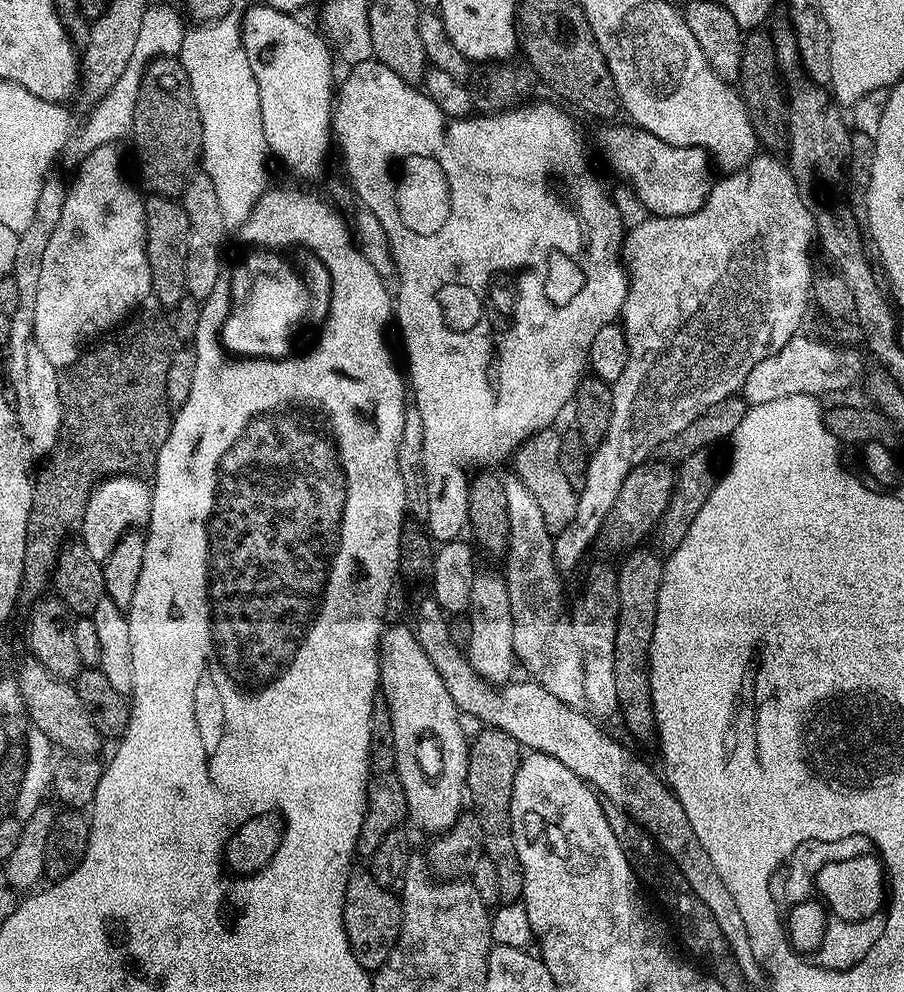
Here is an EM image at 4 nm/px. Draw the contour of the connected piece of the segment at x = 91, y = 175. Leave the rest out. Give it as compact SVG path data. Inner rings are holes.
M104 144L81 159L84 161L81 162L76 177L68 184L62 218L58 218L58 226L54 226L54 234L50 234L46 254L42 254L42 274L38 277L38 306L34 306L32 338L38 350L46 354L50 366L57 370L69 368L80 357L85 345L115 329L135 304L152 296L148 255L144 253L144 239L148 229L144 224L145 197L139 196L124 181L120 156L114 149L112 144Z

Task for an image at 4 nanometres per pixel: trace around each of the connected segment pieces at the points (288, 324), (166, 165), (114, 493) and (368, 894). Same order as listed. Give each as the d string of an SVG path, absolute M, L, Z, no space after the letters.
M252 252L233 270L232 285L228 288L232 305L228 308L228 317L222 320L218 328L221 345L233 357L266 360L287 357L293 351L292 343L299 332L308 332L327 320L328 307L332 301L332 273L326 270L324 263L314 254L303 255L297 260L287 260L276 252Z
M160 56L158 59L150 61L148 69L144 71L142 88L138 90L138 106L134 106L134 122L132 123L132 130L130 133L130 141L131 140L133 146L136 147L136 160L140 163L140 176L144 179L145 186L149 188L147 191L158 196L179 197L181 193L183 193L184 185L189 179L190 173L197 167L198 157L201 155L204 146L204 135L202 134L200 115L198 114L196 103L194 102L194 94L190 90L190 78L186 78L186 70L180 65L180 61L177 57Z
M110 476L93 487L84 507L84 517L78 529L79 539L86 546L90 558L103 562L110 558L110 550L127 532L147 525L152 509L152 489L138 476Z
M356 866L349 871L342 918L350 950L368 973L376 973L384 965L386 958L390 958L398 942L403 913L401 897L393 889L382 887L367 867Z

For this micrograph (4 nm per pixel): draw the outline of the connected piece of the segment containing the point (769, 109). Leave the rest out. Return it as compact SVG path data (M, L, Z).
M764 30L749 31L744 36L738 91L744 98L744 105L748 107L748 117L754 126L759 147L764 150L780 150L788 144L786 96L785 93L784 96L780 93L779 78L781 79L771 35Z

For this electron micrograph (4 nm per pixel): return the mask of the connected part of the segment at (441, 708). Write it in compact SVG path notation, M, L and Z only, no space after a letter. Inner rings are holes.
M389 623L380 633L380 682L379 695L388 704L390 726L394 734L394 750L396 751L396 777L406 790L406 802L411 823L425 828L431 834L443 834L454 826L454 822L462 815L463 804L466 804L466 781L468 779L469 737L464 737L464 728L460 725L462 713L456 707L454 698L446 690L438 670L434 670L434 662L426 658L426 650L418 642L415 631L404 624Z

